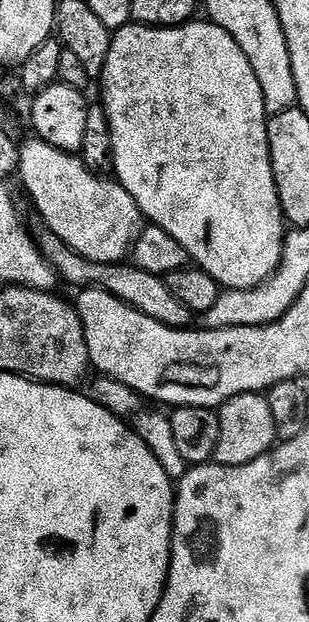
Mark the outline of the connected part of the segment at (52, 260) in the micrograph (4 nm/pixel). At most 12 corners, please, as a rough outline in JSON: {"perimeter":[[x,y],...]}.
{"perimeter":[[48,229],[38,245],[61,283],[97,286],[172,330],[194,315],[163,277],[86,260]]}

